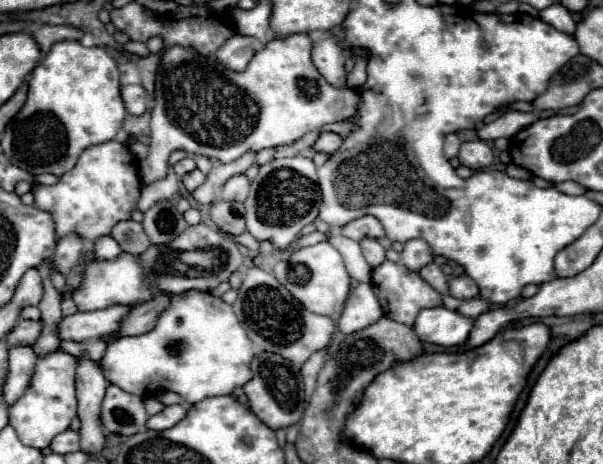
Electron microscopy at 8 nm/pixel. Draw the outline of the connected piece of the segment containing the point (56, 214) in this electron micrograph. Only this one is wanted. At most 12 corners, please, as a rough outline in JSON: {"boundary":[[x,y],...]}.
{"boundary":[[89,147],[55,185],[33,187],[57,237],[87,243],[129,219],[137,159]]}

